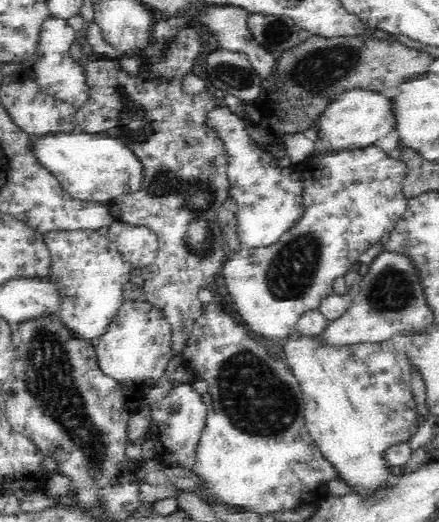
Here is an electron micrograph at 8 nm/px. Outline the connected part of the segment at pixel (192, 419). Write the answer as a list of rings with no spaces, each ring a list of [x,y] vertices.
[[[194,380],[174,387],[164,397],[152,401],[150,406],[152,421],[146,437],[159,443],[158,452],[154,457],[154,464],[180,462],[180,464],[184,464],[184,466],[191,469],[194,448],[201,436],[209,409],[209,406],[202,399],[202,394],[196,391]]]

